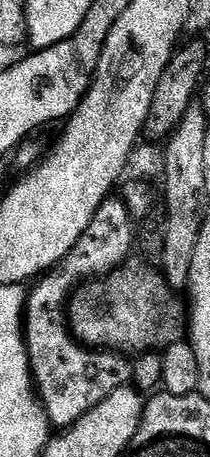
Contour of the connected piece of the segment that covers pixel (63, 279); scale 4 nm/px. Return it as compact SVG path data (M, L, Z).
M110 196L102 202L95 212L84 236L78 240L77 247L72 250L62 262L58 262L52 270L32 283L25 299L25 317L23 319L23 333L25 336L25 351L29 353L29 368L33 371L33 385L45 415L49 418L49 425L53 428L68 428L74 426L83 415L95 404L107 400L111 392L120 386L130 385L133 367L128 357L112 352L102 352L96 348L81 345L73 336L67 321L67 307L70 297L78 286L96 280L116 270L130 257L135 250L135 229L133 230L134 215L120 197Z

